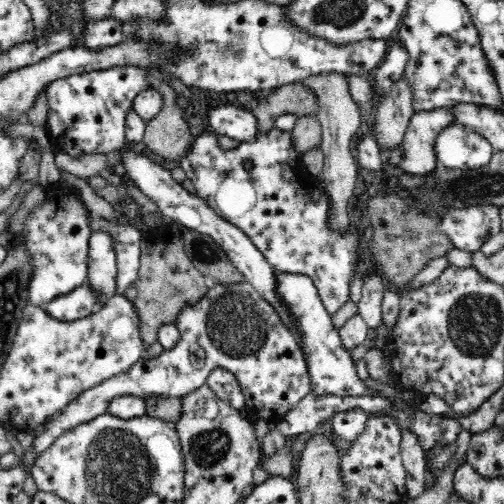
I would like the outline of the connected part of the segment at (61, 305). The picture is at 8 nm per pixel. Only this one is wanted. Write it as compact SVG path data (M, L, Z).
M87 284L72 290L69 294L58 296L42 306L45 312L57 320L68 322L81 320L99 312L105 302Z

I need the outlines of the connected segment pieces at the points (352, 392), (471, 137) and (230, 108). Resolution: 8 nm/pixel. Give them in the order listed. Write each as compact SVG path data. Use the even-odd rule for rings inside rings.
M276 273L276 292L282 303L286 303L290 315L295 319L297 332L301 334L301 348L304 350L308 366L311 392L316 398L331 394L332 396L374 396L366 387L366 382L360 381L358 372L350 351L343 347L338 329L333 325L318 289L310 281L310 277L302 274Z
M455 121L442 128L434 142L436 162L449 169L486 166L496 152L480 133Z
M227 103L210 109L207 118L216 134L234 138L240 143L252 142L258 137L258 121L248 107Z

